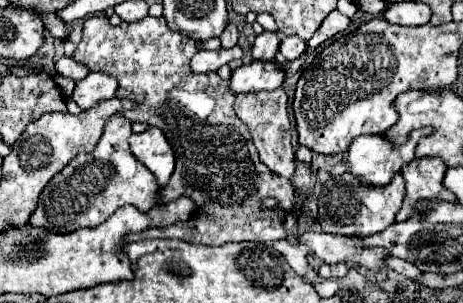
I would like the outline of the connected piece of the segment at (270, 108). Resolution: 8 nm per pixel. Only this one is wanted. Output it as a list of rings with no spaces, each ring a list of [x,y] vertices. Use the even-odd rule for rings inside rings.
[[[282,88],[276,90],[262,90],[262,92],[250,92],[250,94],[238,94],[236,96],[236,114],[238,118],[248,126],[252,142],[260,154],[260,160],[274,170],[274,174],[292,180],[296,172],[296,156],[292,150],[292,130],[290,130],[290,118],[288,118],[288,96]]]

